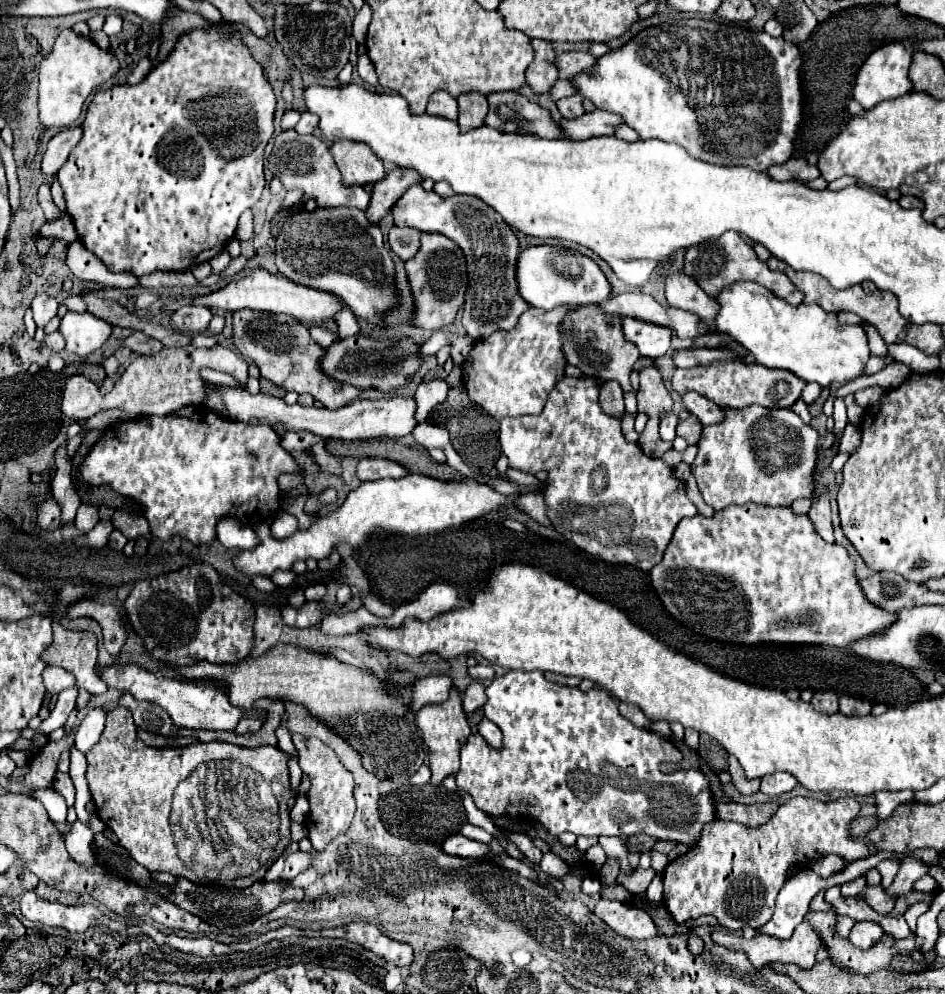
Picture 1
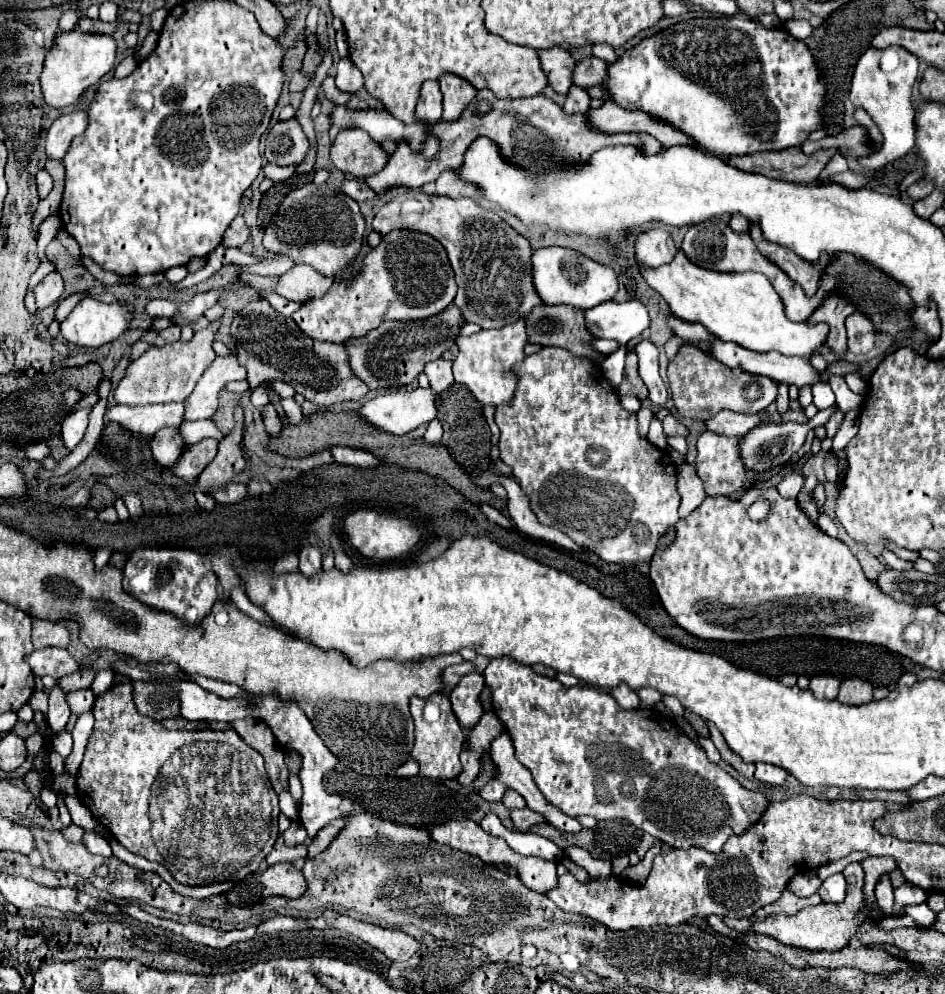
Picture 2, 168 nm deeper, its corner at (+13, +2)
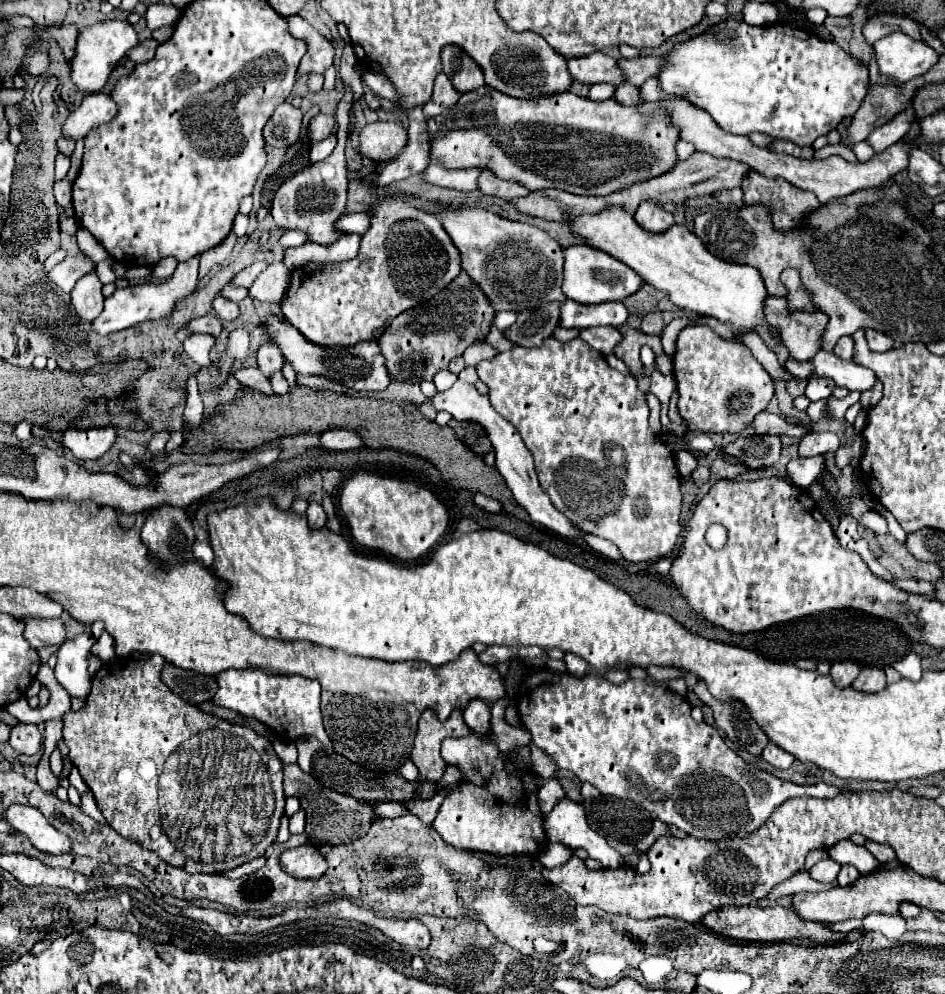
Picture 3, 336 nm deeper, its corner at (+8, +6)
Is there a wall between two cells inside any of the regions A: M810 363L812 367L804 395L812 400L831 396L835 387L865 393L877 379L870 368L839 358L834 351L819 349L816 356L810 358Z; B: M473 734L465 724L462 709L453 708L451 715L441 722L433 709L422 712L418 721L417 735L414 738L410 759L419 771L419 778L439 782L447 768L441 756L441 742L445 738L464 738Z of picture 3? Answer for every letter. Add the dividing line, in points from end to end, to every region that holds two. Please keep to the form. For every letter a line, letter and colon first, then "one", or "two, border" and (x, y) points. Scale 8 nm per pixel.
A: two, border (808, 380), (810, 378), (828, 378), (835, 386)
B: one

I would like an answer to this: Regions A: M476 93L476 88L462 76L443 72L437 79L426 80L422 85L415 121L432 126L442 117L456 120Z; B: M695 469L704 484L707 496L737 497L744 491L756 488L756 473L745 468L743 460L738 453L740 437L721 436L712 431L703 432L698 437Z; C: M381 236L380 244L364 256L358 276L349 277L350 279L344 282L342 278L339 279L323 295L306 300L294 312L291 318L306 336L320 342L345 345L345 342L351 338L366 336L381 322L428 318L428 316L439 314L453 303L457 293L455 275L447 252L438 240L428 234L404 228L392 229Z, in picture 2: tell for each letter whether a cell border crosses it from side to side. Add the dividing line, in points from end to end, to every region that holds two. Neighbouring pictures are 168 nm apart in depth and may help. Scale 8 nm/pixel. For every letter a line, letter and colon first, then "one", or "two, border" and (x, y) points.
A: two, border (437, 78), (442, 95), (443, 116)
B: one
C: one

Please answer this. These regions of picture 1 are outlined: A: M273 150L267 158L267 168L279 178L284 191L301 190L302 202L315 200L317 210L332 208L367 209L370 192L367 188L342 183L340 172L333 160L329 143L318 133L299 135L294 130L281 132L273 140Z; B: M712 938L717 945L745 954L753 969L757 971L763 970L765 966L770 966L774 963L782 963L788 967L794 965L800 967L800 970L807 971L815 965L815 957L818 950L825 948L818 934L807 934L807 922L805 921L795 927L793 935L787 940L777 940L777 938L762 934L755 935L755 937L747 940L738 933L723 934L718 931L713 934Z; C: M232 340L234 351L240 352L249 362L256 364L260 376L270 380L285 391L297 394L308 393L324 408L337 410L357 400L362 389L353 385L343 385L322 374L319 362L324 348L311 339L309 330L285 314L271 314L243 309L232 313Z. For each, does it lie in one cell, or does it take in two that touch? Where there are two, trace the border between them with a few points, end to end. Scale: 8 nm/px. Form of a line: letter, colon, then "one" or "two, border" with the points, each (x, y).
A: one
B: one
C: one

